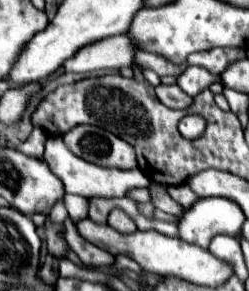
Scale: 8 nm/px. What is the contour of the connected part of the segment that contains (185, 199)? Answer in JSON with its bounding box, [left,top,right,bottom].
[167,185,197,209]

